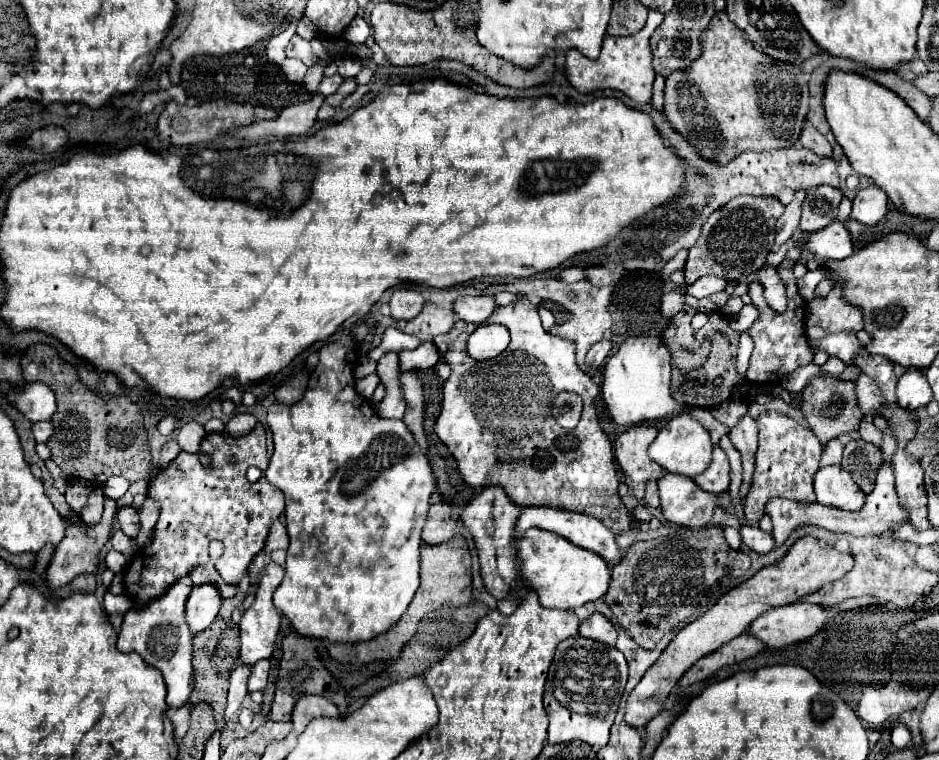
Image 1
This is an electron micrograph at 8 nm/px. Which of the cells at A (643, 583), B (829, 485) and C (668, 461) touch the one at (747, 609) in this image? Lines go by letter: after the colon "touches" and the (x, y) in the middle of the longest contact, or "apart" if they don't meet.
A: touches (716, 602)
B: apart
C: apart

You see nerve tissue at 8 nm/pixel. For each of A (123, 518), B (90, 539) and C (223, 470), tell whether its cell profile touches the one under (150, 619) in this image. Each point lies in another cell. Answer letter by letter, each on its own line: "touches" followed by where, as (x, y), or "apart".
A: apart
B: apart
C: touches (161, 593)

